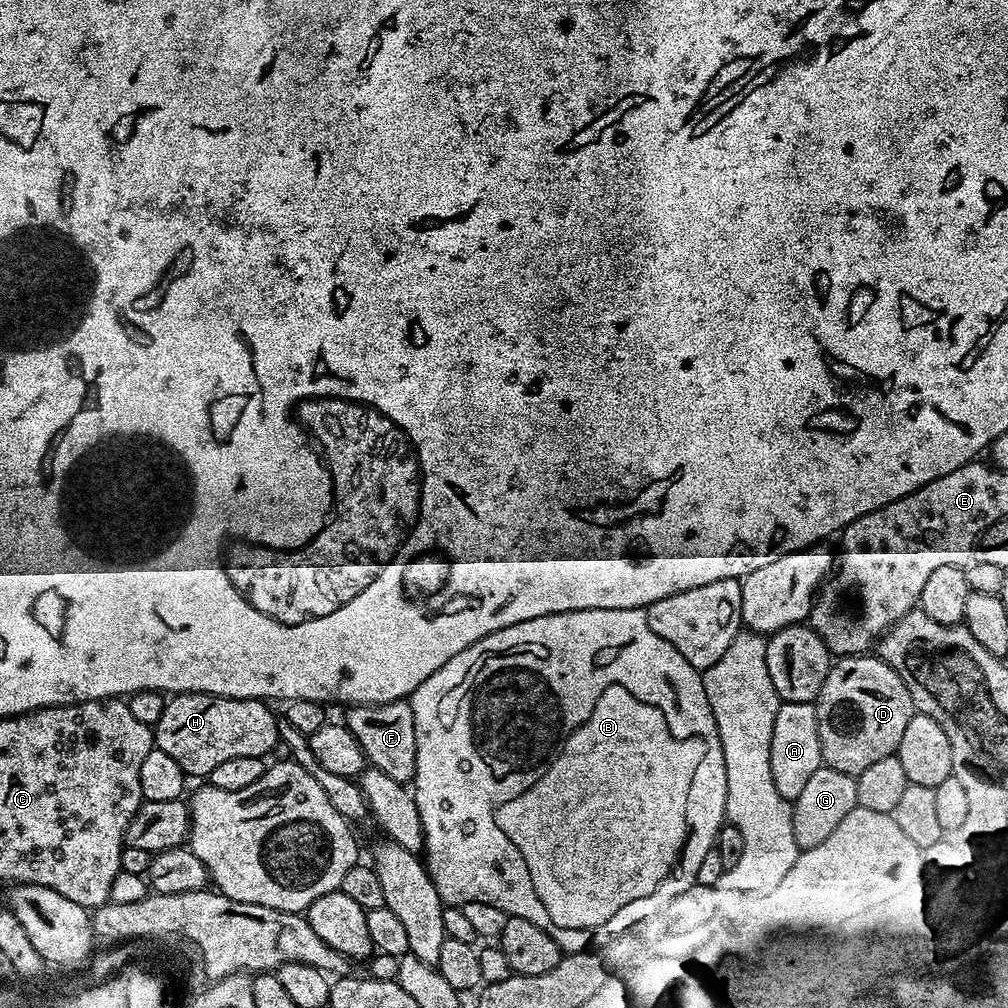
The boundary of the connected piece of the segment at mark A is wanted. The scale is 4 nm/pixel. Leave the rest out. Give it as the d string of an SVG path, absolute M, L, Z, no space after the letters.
M781 703L778 718L774 718L774 734L770 738L770 774L778 794L789 802L796 800L806 782L810 782L814 770L818 770L823 763L815 703Z

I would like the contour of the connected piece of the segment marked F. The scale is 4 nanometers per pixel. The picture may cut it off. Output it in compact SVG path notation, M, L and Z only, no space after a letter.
M407 699L381 704L353 704L347 709L346 723L350 734L358 738L365 761L371 767L383 770L394 782L411 785L418 766L418 738L414 734L414 710Z

